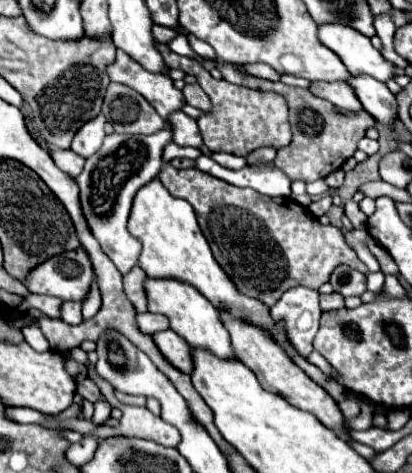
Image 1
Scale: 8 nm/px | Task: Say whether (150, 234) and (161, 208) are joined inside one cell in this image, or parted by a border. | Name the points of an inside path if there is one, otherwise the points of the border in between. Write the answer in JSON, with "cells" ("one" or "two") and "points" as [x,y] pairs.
{"cells":"one","points":[[156,221]]}

